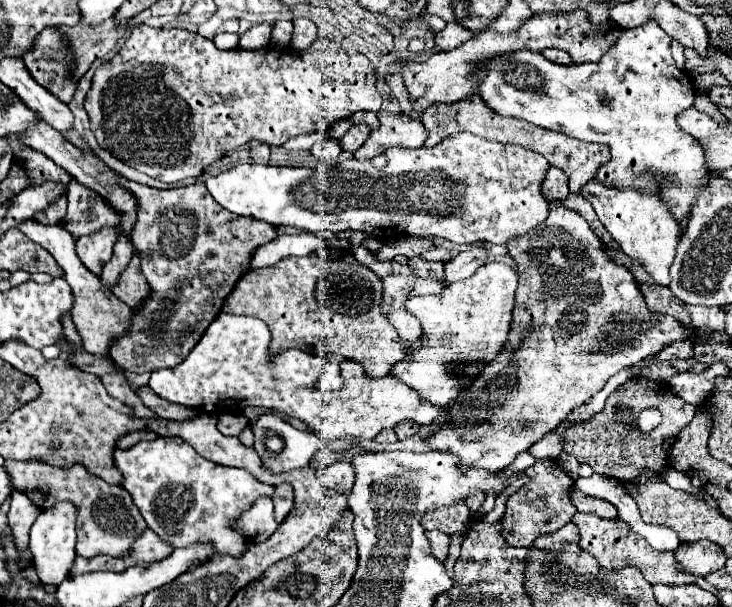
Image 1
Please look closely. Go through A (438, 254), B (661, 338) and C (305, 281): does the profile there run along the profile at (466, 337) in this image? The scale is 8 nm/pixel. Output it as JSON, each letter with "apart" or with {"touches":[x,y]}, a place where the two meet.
{"A":"apart","B":{"touches":[511,318]},"C":{"touches":[398,362]}}

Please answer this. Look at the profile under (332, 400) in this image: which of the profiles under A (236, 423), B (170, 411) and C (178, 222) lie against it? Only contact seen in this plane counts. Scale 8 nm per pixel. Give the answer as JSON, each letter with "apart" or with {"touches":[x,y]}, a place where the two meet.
{"A":{"touches":[230,412]},"B":{"touches":[172,401]},"C":{"touches":[191,349]}}

